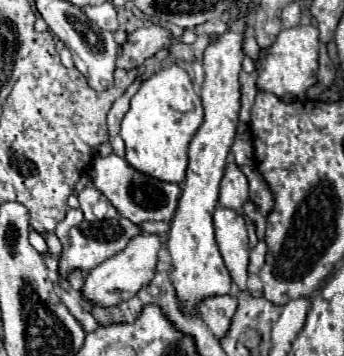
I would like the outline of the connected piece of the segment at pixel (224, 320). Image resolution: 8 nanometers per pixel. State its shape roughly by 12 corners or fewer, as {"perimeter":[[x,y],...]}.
{"perimeter":[[210,296],[198,310],[222,338],[236,312],[234,296]]}

